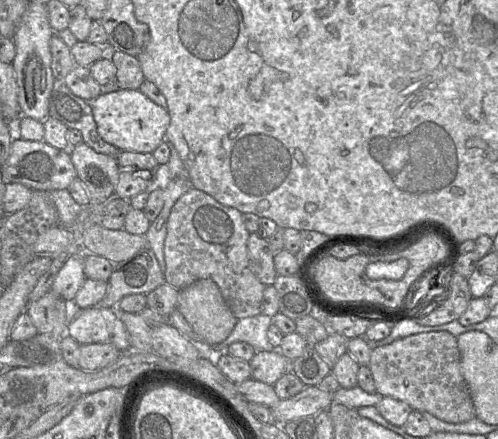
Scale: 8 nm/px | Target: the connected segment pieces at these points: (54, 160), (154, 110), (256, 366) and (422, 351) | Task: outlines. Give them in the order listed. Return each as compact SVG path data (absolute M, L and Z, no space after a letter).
M14 137L11 142L10 155L1 166L5 184L20 183L32 190L53 191L67 189L77 177L76 170L68 150L57 149L45 141L24 140Z
M119 89L100 94L90 104L99 135L120 151L153 153L166 140L166 131L170 124L167 109L154 103L140 90Z
M257 351L249 361L251 378L268 385L290 370L291 362L280 351Z
M447 331L428 332L397 339L372 349L369 369L376 393L408 404L414 411L429 412L448 423L476 417L473 400L461 372L457 337Z

